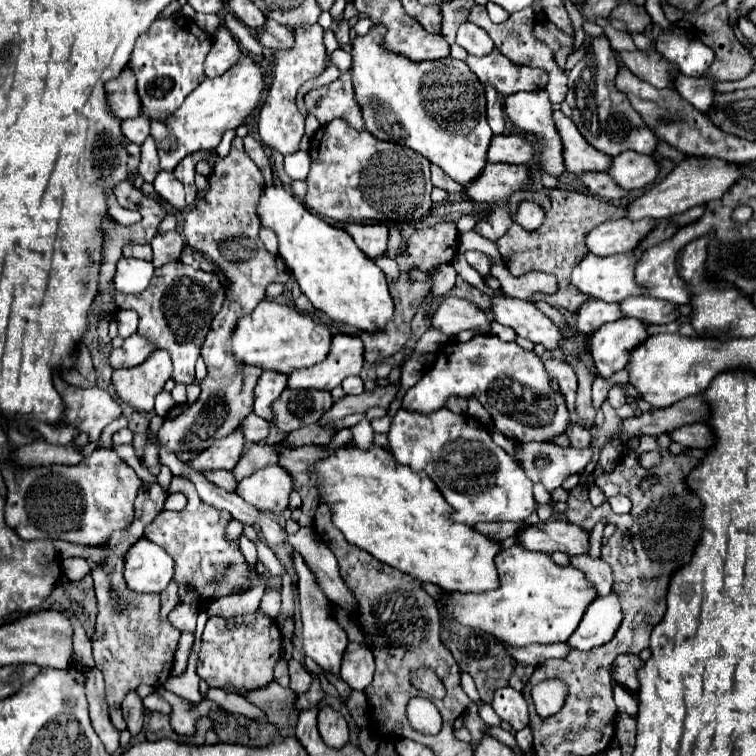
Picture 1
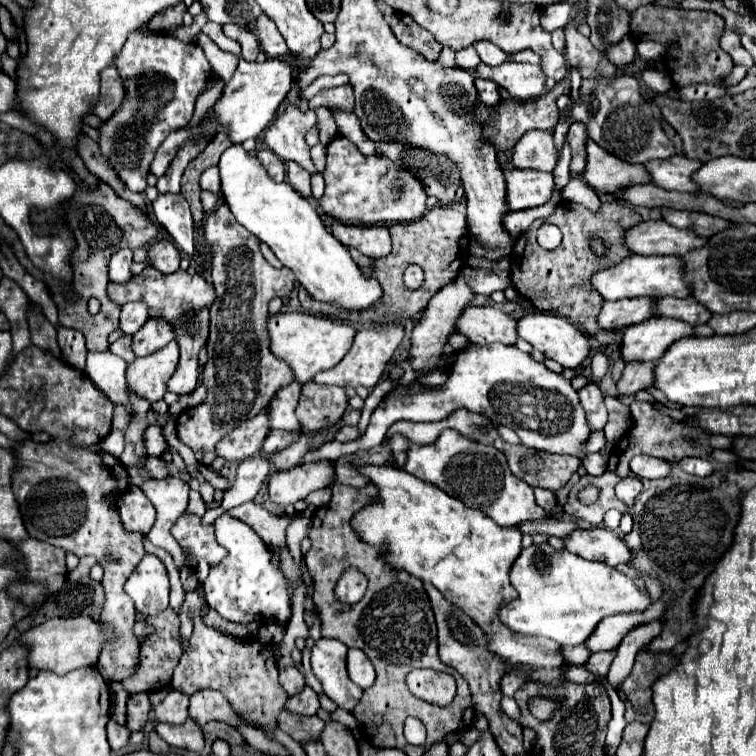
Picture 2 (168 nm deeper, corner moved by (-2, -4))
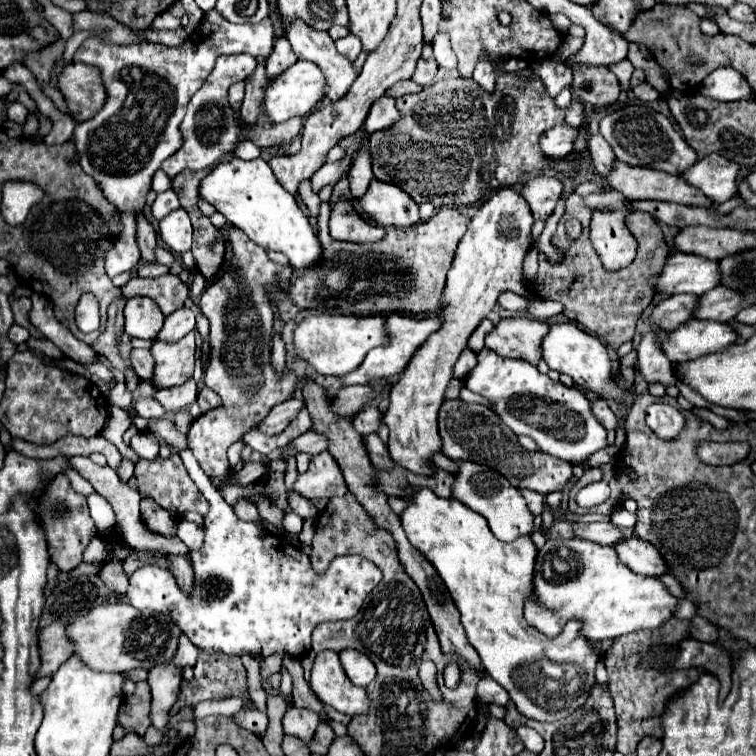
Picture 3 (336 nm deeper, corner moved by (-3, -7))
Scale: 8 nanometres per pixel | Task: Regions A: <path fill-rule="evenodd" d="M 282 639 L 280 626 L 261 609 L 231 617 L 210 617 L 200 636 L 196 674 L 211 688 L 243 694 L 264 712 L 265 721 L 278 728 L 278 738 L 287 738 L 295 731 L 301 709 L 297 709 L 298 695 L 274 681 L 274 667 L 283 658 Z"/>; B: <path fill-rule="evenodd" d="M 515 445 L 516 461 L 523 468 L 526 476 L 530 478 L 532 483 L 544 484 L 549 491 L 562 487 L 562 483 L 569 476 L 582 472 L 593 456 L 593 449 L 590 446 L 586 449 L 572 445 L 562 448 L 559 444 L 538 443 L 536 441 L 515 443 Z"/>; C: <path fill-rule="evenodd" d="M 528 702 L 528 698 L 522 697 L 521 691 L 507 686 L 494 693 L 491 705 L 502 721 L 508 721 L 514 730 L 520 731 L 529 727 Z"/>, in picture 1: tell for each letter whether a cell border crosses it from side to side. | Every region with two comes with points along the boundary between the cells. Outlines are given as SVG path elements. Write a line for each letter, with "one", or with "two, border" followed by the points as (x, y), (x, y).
A: two, border (273, 682), (258, 689), (243, 694)
B: one
C: one

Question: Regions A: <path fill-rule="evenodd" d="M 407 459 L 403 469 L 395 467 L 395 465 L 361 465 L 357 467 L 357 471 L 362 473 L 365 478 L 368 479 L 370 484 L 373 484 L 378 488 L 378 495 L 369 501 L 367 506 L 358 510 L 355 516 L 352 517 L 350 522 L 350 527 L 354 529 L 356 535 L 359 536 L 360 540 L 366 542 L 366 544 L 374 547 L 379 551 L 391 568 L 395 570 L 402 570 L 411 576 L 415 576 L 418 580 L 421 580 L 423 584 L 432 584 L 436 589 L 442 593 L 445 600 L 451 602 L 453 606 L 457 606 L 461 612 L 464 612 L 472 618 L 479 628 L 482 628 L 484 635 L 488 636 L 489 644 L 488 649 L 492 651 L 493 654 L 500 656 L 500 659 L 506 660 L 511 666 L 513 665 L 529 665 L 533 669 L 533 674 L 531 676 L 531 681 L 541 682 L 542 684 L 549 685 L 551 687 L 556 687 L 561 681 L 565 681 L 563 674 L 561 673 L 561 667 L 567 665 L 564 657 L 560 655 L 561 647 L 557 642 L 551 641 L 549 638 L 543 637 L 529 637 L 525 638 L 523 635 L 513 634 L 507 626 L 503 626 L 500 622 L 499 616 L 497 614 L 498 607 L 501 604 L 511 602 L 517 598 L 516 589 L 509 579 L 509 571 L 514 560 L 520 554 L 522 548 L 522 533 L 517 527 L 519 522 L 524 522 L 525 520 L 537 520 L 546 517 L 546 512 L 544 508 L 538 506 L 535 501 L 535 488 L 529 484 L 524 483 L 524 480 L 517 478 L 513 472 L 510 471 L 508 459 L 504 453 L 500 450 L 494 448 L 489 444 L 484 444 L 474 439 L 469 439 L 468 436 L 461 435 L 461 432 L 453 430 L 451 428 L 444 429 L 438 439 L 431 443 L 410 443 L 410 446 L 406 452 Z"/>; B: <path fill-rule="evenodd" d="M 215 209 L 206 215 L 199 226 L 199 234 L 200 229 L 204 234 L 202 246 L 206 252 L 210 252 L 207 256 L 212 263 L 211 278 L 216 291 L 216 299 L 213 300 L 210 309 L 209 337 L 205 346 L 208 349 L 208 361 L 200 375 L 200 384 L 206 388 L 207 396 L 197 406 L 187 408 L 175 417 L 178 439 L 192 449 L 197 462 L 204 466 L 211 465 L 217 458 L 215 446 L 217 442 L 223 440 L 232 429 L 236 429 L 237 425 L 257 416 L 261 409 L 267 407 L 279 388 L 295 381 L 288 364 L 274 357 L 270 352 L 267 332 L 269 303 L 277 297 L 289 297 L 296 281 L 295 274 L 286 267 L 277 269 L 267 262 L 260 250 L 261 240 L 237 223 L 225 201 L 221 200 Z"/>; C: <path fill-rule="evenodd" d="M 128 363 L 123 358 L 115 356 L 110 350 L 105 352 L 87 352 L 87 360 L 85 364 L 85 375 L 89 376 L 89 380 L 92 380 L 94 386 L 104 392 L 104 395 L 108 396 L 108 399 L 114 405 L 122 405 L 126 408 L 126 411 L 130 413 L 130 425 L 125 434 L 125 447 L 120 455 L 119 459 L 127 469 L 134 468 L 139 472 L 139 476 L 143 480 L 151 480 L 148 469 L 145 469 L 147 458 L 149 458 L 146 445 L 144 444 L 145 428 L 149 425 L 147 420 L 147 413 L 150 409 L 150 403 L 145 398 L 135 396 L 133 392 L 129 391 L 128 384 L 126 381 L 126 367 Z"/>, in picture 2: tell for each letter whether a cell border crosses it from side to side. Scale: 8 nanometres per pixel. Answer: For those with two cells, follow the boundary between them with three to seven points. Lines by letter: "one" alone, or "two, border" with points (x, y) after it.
A: two, border (402, 469), (424, 481), (437, 485), (469, 507), (479, 509), (498, 525), (516, 527)
B: one
C: two, border (129, 391), (127, 393), (128, 399), (134, 412), (134, 415), (131, 417)

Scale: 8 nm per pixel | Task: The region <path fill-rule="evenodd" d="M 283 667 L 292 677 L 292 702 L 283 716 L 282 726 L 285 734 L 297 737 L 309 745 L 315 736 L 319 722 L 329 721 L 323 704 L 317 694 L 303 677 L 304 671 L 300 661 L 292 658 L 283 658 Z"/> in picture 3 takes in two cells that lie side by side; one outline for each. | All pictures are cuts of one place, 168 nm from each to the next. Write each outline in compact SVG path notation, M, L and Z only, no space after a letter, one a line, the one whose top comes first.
M283 658L283 667L286 669L292 677L292 702L293 705L299 708L305 708L310 711L314 711L319 715L320 722L329 721L329 717L325 712L323 704L317 694L309 685L308 681L303 677L304 671L299 664L300 661L292 658Z
M290 706L283 716L282 726L285 734L297 737L309 745L319 726L320 717L314 711Z

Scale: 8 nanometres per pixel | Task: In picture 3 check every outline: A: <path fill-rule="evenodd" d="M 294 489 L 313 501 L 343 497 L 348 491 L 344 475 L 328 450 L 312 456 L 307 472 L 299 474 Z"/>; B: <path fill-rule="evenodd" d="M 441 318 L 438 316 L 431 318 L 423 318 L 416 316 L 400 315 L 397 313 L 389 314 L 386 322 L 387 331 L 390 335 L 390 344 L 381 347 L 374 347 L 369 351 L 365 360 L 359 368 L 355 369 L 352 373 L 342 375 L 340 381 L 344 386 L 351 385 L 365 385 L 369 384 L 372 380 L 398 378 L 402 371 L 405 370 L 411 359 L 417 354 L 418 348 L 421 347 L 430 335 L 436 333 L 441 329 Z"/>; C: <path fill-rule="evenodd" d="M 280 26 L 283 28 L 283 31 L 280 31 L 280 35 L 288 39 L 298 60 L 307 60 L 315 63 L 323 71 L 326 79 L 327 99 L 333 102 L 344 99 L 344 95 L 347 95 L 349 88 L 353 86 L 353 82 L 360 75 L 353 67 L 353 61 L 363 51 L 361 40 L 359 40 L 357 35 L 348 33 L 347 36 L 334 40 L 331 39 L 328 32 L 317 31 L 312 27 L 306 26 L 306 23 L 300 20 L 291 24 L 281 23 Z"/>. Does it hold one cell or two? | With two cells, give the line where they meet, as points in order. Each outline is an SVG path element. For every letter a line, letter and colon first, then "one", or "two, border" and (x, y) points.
A: one
B: one
C: two, border (334, 40), (334, 46), (352, 62)

